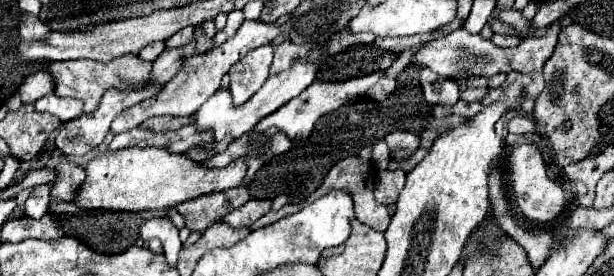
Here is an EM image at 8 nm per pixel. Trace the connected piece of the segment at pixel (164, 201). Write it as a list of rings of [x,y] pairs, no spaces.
[[[132,147],[120,151],[98,153],[86,167],[86,181],[78,191],[74,203],[82,209],[106,209],[106,211],[152,211],[176,207],[184,201],[228,191],[242,185],[246,177],[246,159],[236,159],[224,169],[204,167],[192,161],[184,153],[170,153],[158,147]]]

